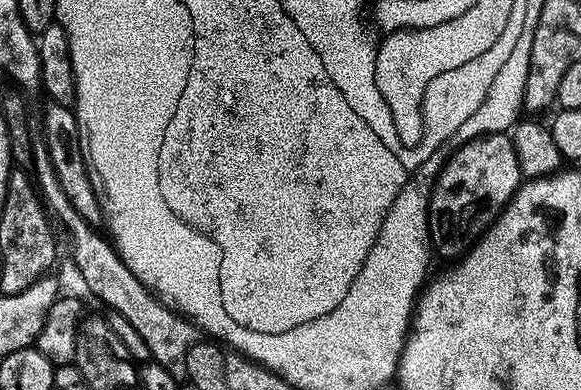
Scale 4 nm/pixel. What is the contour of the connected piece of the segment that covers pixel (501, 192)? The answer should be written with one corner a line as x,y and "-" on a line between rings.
507,132
486,133
461,145
445,161
428,194
428,232
431,240
446,252
463,254
473,243
480,240
484,230
500,216
500,210
522,184
522,174
513,153
512,139

